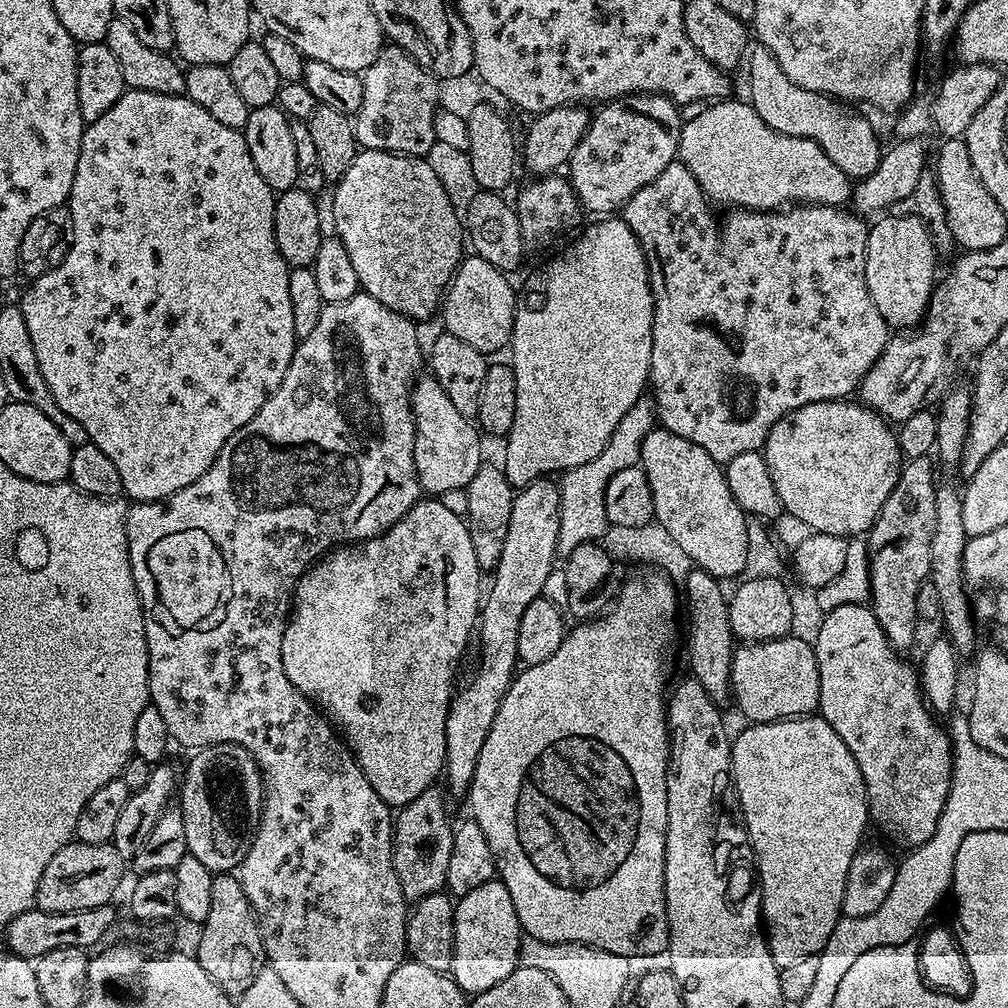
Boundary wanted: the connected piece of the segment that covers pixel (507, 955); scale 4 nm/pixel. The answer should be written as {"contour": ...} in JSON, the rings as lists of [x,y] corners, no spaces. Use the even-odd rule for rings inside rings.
{"contour":[[[498,879],[482,882],[478,890],[459,897],[454,907],[454,958],[450,973],[465,994],[475,994],[498,986],[518,966],[522,929],[510,899],[510,890]]]}

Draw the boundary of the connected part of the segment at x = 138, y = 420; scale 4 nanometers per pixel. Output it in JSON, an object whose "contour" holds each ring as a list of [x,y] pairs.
{"contour":[[[128,90],[118,98],[118,102],[114,102],[114,106],[110,106],[110,110],[106,110],[106,114],[102,114],[102,118],[91,121],[85,127],[82,146],[78,154],[78,170],[74,174],[74,186],[66,205],[67,211],[72,211],[72,240],[70,239],[68,244],[68,253],[64,255],[60,264],[49,267],[47,269],[49,272],[42,273],[28,289],[26,287],[23,289],[18,307],[26,318],[26,327],[30,330],[30,342],[34,342],[34,354],[38,354],[38,370],[42,370],[42,378],[46,378],[46,386],[50,386],[50,394],[54,394],[54,402],[58,402],[58,406],[62,406],[62,410],[70,414],[70,418],[75,418],[86,429],[89,441],[94,446],[98,446],[98,449],[114,462],[121,479],[123,495],[129,501],[166,500],[178,490],[182,490],[182,486],[190,486],[190,482],[202,478],[202,474],[206,474],[206,470],[210,470],[210,466],[218,458],[222,446],[226,446],[230,434],[242,430],[242,426],[246,426],[246,422],[250,422],[250,418],[254,418],[254,414],[262,410],[262,402],[266,402],[266,398],[270,398],[270,394],[278,390],[282,378],[286,378],[286,366],[290,366],[290,358],[294,354],[298,341],[294,334],[294,306],[290,306],[290,278],[288,277],[290,265],[282,258],[278,250],[278,242],[274,238],[276,198],[277,193],[273,192],[266,178],[258,174],[258,166],[254,166],[254,158],[250,158],[250,150],[246,146],[243,131],[239,128],[222,126],[222,122],[210,118],[210,114],[202,110],[202,106],[198,106],[185,95],[171,96],[170,94],[154,94],[146,90],[137,92]]]}

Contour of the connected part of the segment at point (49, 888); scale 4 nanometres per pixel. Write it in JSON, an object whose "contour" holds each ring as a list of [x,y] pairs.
{"contour":[[[70,842],[46,862],[38,882],[35,907],[44,912],[77,912],[103,904],[112,904],[112,895],[126,872],[126,860],[112,844],[81,844]]]}

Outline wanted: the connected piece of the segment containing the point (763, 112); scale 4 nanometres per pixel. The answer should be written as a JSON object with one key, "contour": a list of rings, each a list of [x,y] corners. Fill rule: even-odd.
{"contour":[[[758,44],[755,45],[748,54],[746,68],[748,64],[748,74],[750,76],[750,97],[749,101],[760,118],[776,133],[782,133],[788,137],[804,137],[807,140],[814,141],[820,149],[843,173],[849,176],[849,179],[864,179],[877,169],[883,157],[884,148],[880,146],[876,138],[876,132],[870,121],[862,115],[852,112],[845,105],[834,101],[829,96],[820,95],[817,92],[806,90],[790,81],[777,60],[770,54],[767,47]]]}

